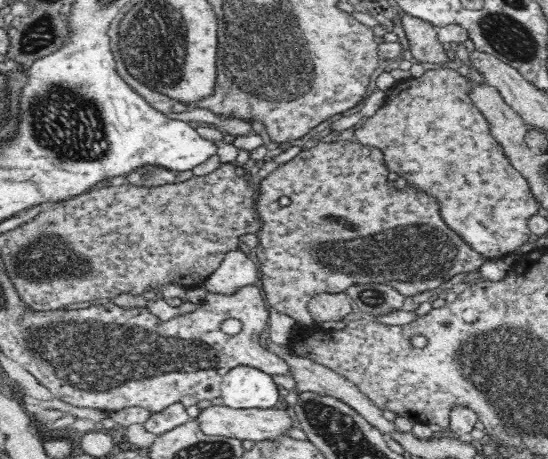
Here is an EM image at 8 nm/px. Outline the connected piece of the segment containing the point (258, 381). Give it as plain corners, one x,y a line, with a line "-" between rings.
244,365
232,368
223,376
221,396
224,406
246,409
266,409
279,405
278,385
272,375
259,368

